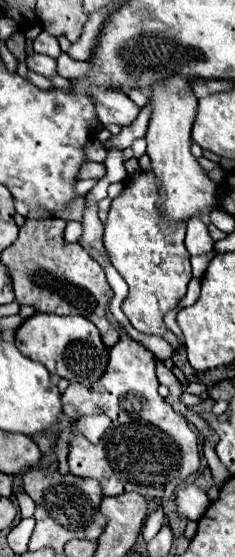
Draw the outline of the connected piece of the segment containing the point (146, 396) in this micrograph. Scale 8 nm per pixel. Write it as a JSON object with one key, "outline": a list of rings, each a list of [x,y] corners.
{"outline":[[[122,338],[110,348],[108,366],[100,380],[90,386],[70,384],[62,394],[62,404],[64,424],[74,424],[76,414],[106,414],[112,420],[106,432],[106,444],[90,444],[84,436],[72,436],[68,456],[70,472],[100,480],[106,496],[134,490],[146,500],[168,500],[180,482],[198,470],[198,438],[186,418],[158,394],[154,356],[132,338]]]}

